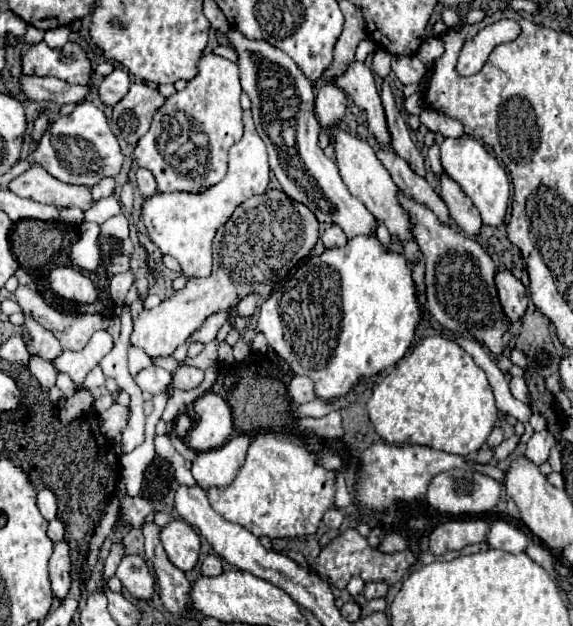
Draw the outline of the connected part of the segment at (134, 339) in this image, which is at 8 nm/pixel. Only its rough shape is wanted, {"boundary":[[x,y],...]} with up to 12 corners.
{"boundary":[[282,190],[244,200],[214,236],[212,274],[134,320],[170,356],[210,314],[270,296],[310,256],[316,216]]}

